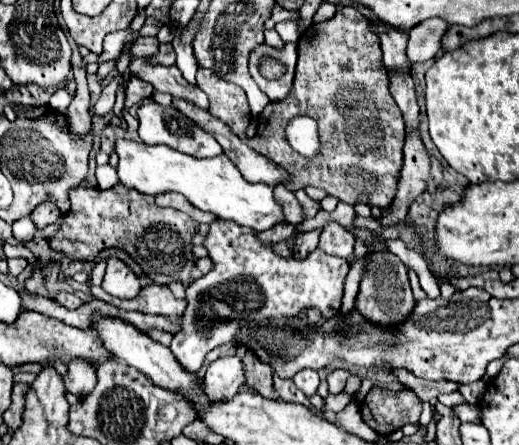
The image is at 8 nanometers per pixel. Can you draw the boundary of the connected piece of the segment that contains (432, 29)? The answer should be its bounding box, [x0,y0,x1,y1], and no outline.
[406,18,448,64]

